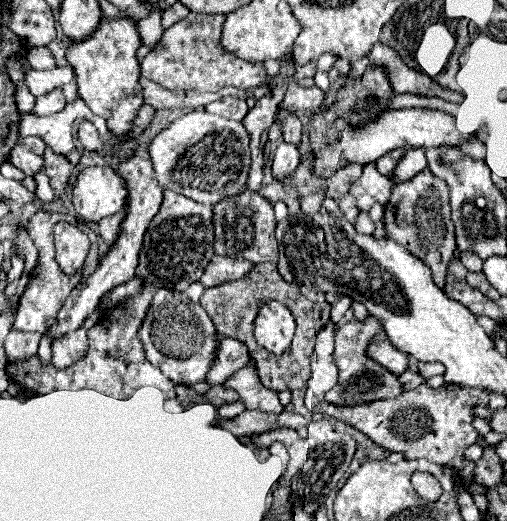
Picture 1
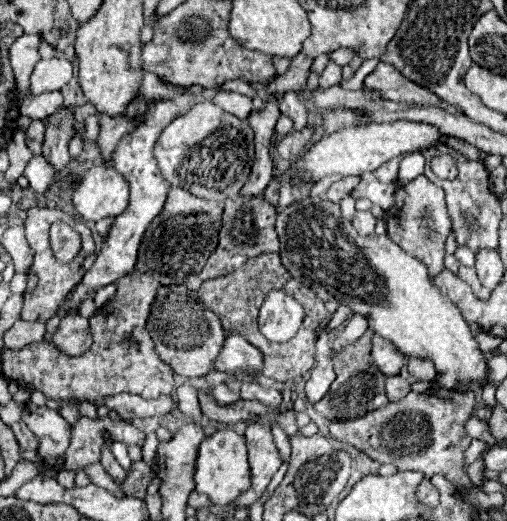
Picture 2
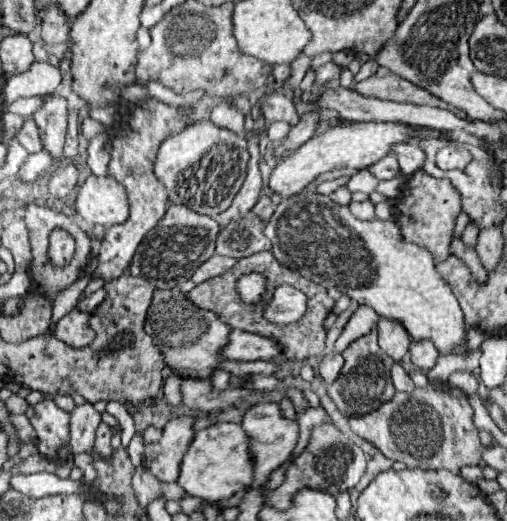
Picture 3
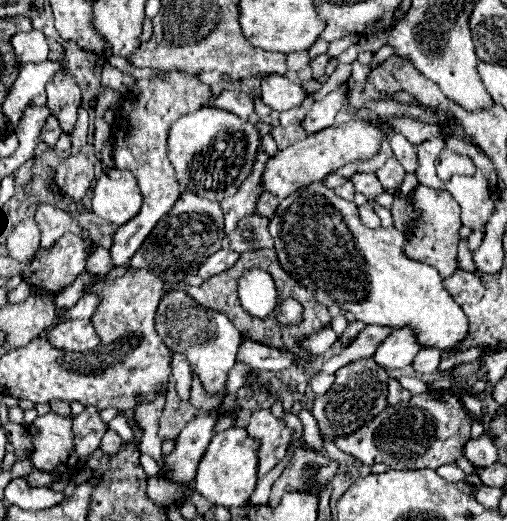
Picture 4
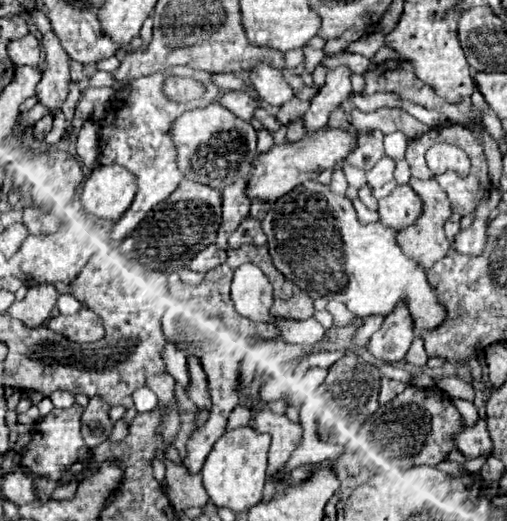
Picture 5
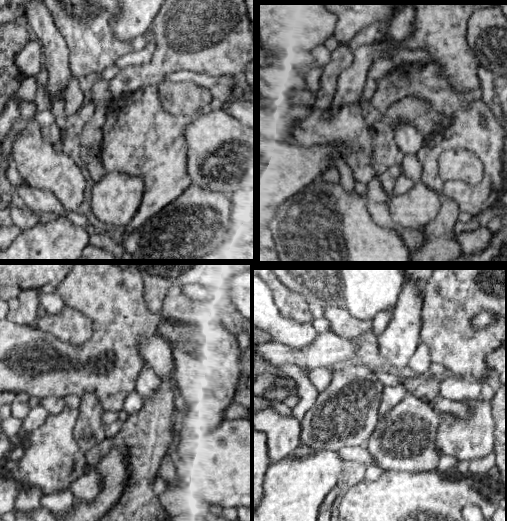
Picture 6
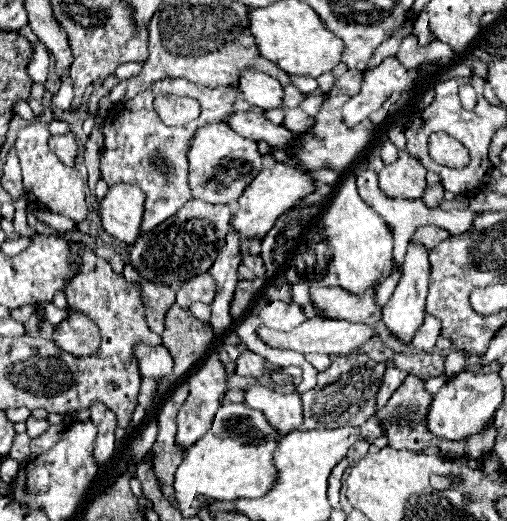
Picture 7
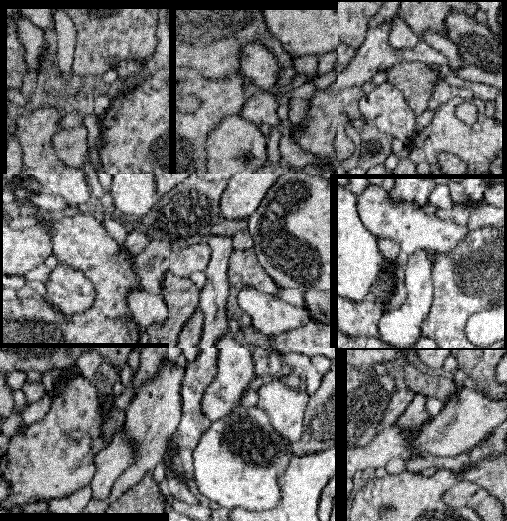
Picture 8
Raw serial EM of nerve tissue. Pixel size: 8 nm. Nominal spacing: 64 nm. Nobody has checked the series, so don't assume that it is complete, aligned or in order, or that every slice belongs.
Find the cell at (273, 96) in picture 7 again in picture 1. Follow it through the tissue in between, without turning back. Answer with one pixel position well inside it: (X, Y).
(291, 123)

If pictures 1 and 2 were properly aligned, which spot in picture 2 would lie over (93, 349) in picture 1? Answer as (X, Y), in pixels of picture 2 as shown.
(95, 342)

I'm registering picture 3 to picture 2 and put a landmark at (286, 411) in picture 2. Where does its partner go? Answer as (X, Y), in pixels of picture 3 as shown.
(299, 396)

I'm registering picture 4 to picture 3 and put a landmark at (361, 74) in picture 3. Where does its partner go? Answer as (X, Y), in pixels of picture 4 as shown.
(369, 64)

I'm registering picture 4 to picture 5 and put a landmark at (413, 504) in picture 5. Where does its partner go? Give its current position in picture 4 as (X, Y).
(404, 503)

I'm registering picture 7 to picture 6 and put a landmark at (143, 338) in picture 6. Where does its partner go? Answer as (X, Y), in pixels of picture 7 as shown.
(149, 359)

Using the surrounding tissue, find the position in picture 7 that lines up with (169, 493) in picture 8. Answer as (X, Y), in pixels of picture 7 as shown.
(150, 507)

